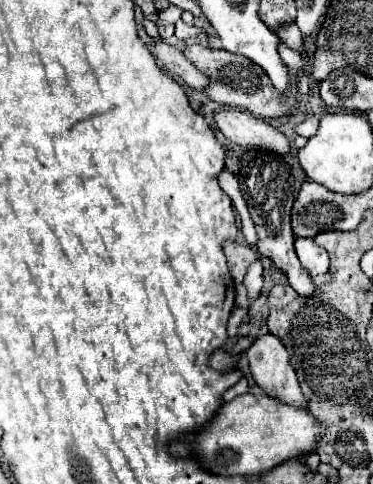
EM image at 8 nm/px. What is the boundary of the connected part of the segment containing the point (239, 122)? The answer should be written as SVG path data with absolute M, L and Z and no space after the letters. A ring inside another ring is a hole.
M224 109L224 111L214 113L214 127L218 127L222 135L236 145L262 147L266 151L282 153L282 155L290 153L288 139L276 127L244 111Z

